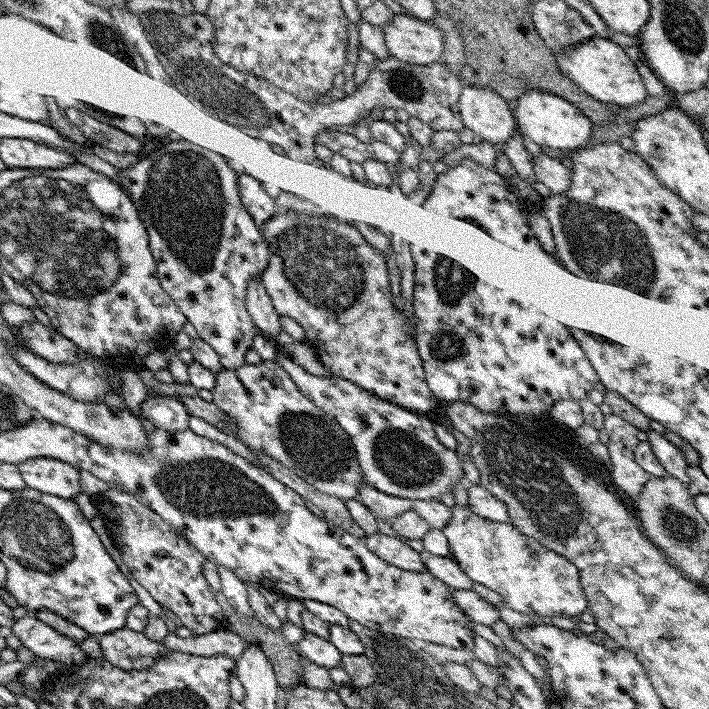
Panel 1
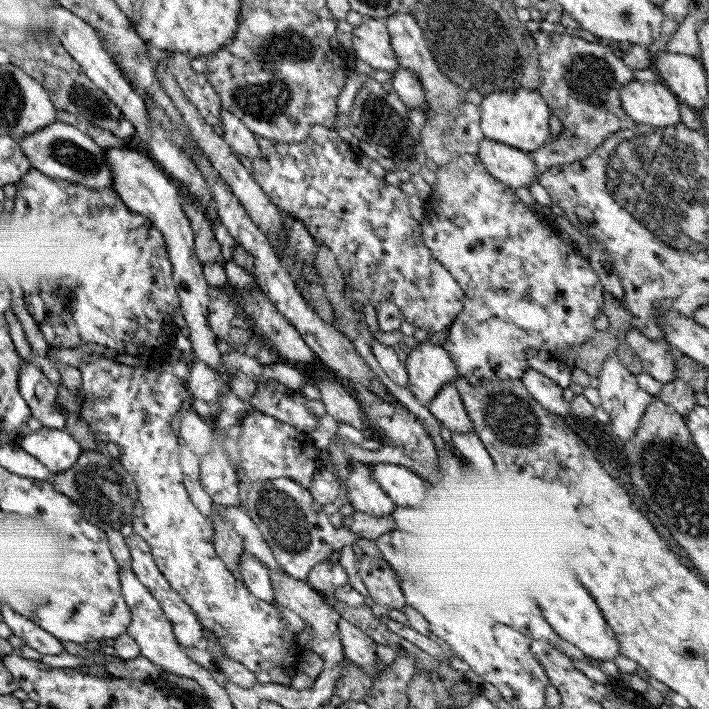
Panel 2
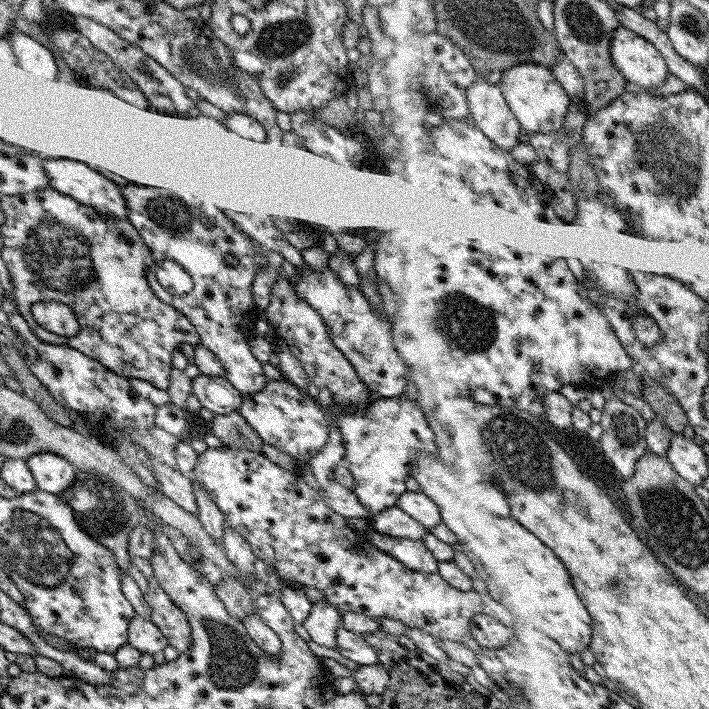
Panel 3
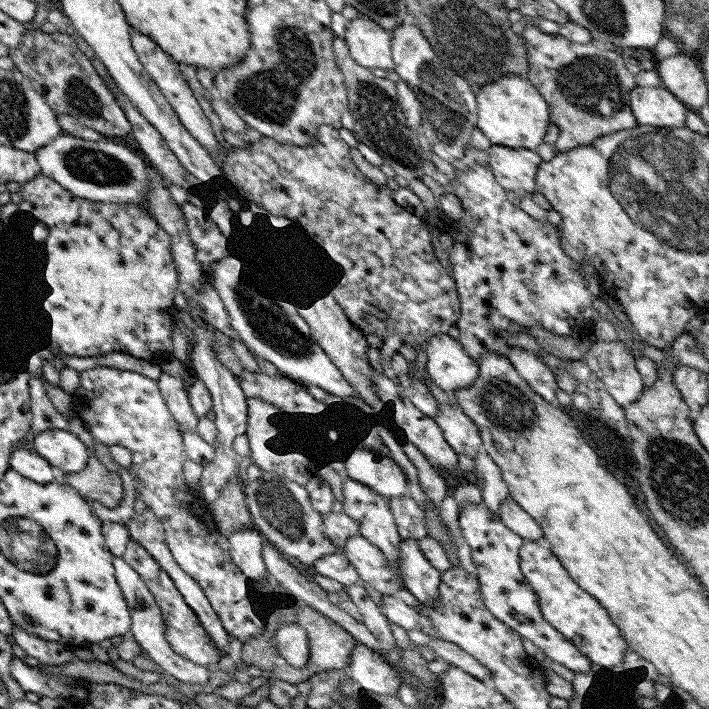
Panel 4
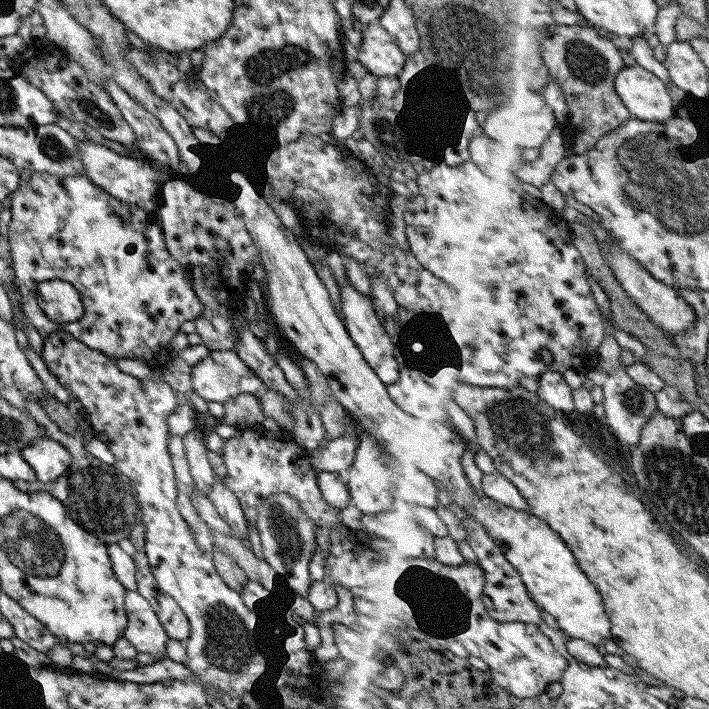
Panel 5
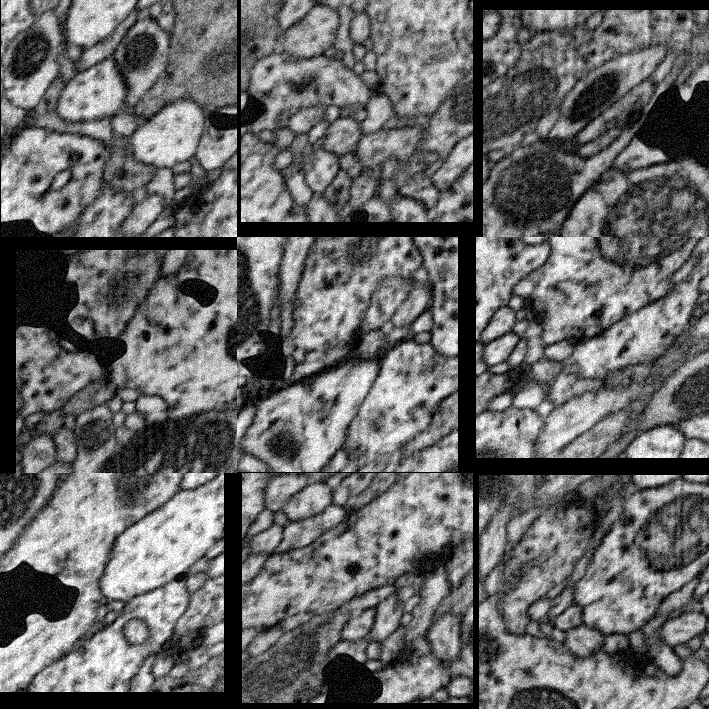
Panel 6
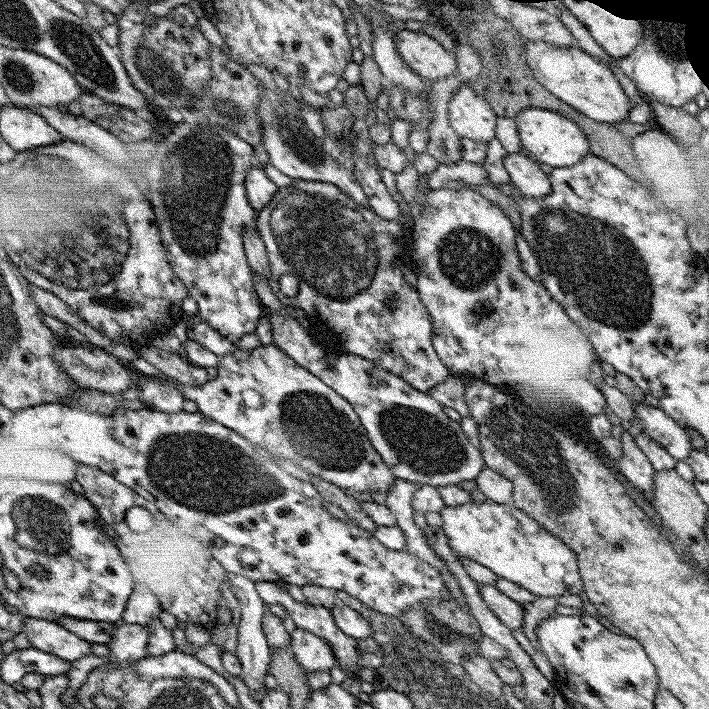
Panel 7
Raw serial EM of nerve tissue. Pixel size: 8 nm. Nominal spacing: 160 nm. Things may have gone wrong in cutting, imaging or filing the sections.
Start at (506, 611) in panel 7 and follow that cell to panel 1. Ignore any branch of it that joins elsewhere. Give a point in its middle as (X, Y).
(480, 611)

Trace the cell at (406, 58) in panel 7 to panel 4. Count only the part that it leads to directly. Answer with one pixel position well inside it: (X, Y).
(370, 46)

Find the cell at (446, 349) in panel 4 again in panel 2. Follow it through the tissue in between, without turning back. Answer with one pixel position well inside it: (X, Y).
(430, 367)

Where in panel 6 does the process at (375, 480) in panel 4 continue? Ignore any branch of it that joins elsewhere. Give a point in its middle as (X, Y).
(280, 489)

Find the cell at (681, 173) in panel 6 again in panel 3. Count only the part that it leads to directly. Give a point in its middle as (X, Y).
(127, 328)

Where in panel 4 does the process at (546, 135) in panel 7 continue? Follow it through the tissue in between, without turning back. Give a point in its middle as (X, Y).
(511, 112)

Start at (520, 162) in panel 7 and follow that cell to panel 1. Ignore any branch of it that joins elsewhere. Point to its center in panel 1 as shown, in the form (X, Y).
(548, 171)

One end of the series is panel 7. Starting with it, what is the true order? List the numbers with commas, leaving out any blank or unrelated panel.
7, 1, 6, 3, 5, 2, 4

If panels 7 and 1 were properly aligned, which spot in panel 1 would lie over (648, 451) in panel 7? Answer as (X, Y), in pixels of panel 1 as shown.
(641, 468)

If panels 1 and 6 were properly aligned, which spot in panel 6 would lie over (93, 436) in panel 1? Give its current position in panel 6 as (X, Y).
(613, 410)

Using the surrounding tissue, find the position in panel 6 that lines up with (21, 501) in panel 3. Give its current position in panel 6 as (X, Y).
(692, 489)

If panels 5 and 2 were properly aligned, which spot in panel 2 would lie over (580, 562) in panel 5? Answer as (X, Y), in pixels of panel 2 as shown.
(578, 569)

